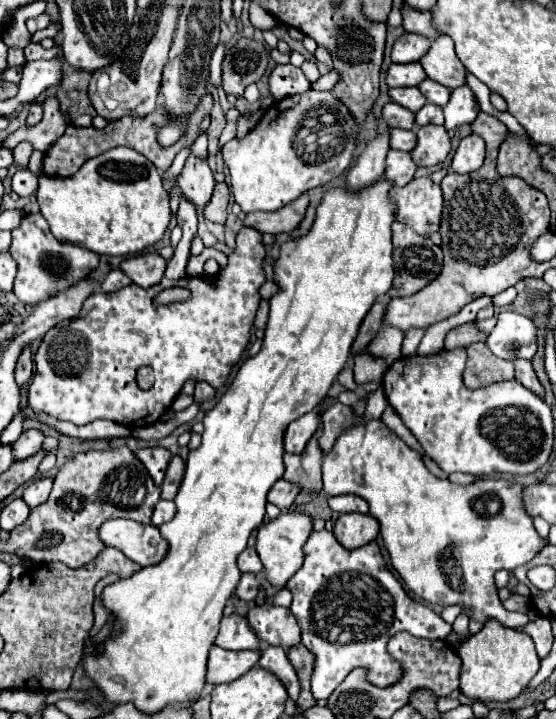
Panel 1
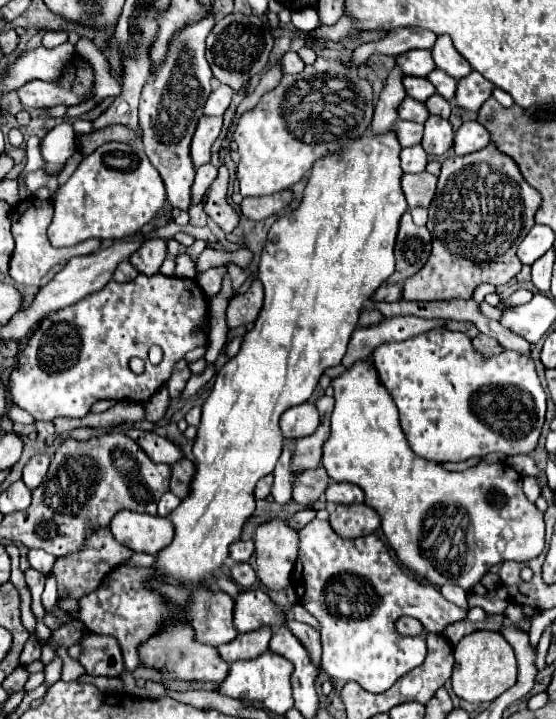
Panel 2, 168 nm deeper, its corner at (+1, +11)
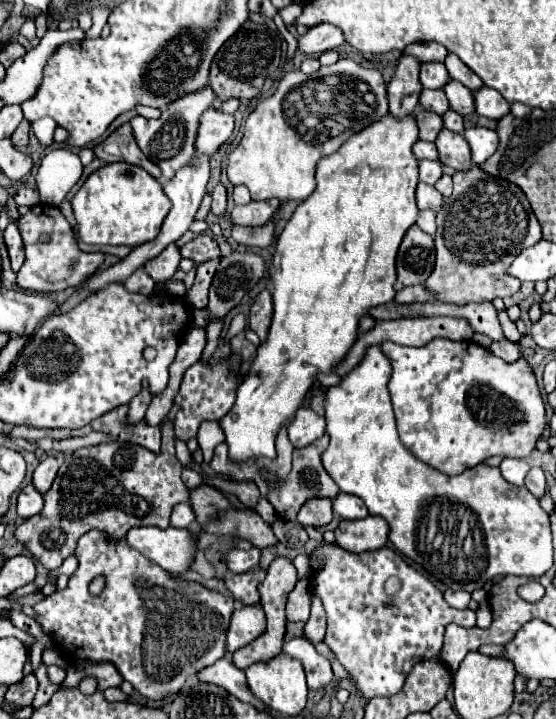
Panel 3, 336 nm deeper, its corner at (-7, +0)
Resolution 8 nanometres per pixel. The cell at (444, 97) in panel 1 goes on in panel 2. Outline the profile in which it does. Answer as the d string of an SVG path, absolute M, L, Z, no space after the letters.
M433 69L433 71L427 75L427 79L435 85L435 89L437 89L437 93L439 93L441 97L445 97L447 101L453 99L455 89L457 89L457 81L455 81L453 77L449 77L449 75L447 75L445 71L441 71L441 69Z

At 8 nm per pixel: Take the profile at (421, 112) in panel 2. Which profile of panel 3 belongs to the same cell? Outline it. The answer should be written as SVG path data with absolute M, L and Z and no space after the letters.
M417 110L415 112L415 120L419 126L419 140L427 140L427 142L435 142L437 134L443 128L443 120L439 114L435 112L427 112L427 110Z

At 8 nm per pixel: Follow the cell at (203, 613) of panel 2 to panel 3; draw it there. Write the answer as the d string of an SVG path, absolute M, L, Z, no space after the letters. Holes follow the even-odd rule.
M95 528L79 538L75 556L79 558L79 568L69 578L67 588L45 596L33 606L35 622L49 638L53 638L59 654L65 660L69 650L73 660L87 660L93 664L111 662L123 680L131 682L135 692L149 700L163 700L171 694L177 694L189 676L195 676L225 656L227 628L235 610L231 596L209 590L199 582L171 576L155 562L143 558L125 542L125 538L113 540L113 536L107 536L107 532L99 532ZM97 576L105 578L105 588L95 596L89 592L89 584Z

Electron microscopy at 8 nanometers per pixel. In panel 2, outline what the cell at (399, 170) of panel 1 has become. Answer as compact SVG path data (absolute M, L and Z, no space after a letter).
M421 145L405 147L401 151L401 169L403 169L403 173L421 173L421 171L425 171L425 165L427 165L427 153L423 151Z

